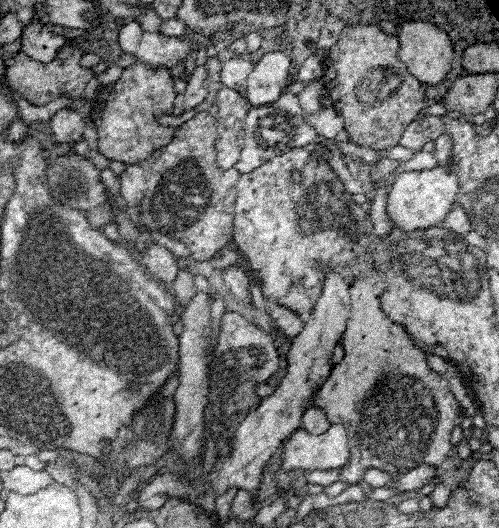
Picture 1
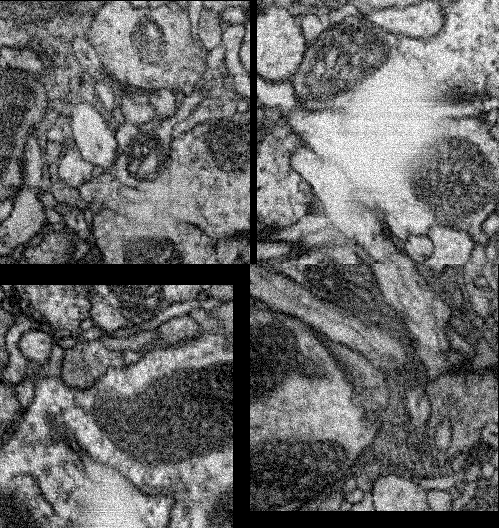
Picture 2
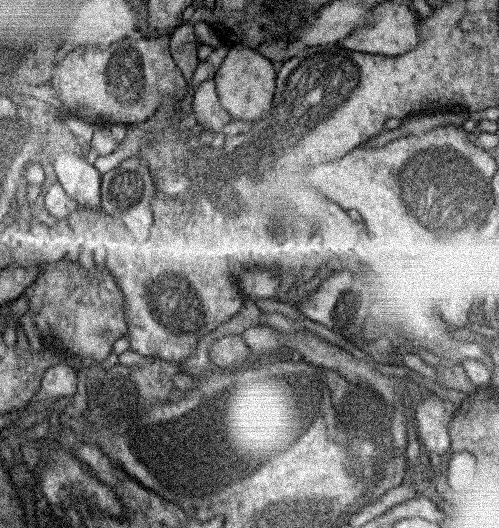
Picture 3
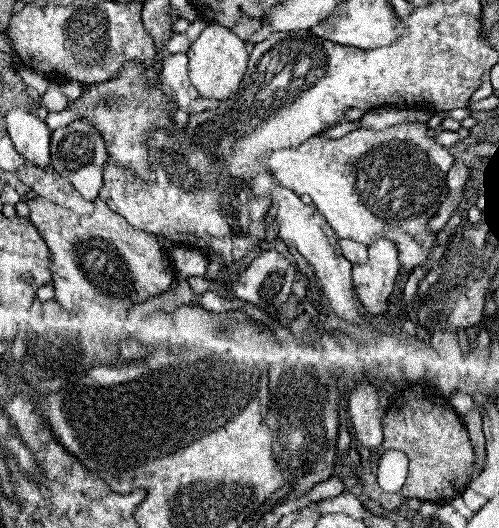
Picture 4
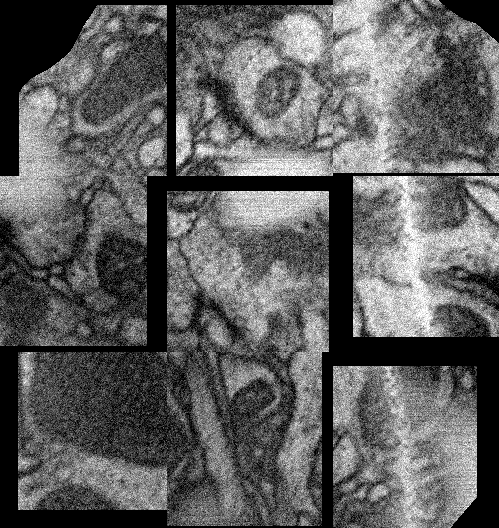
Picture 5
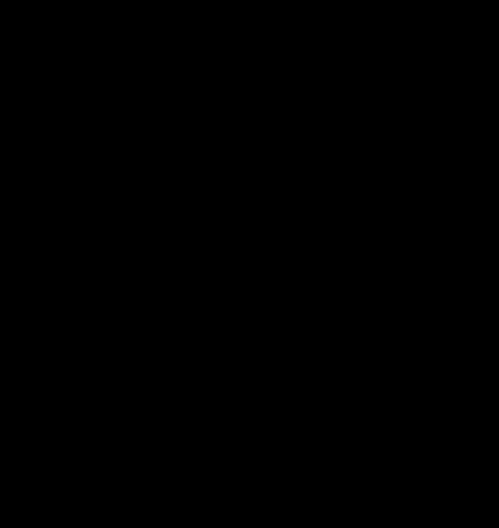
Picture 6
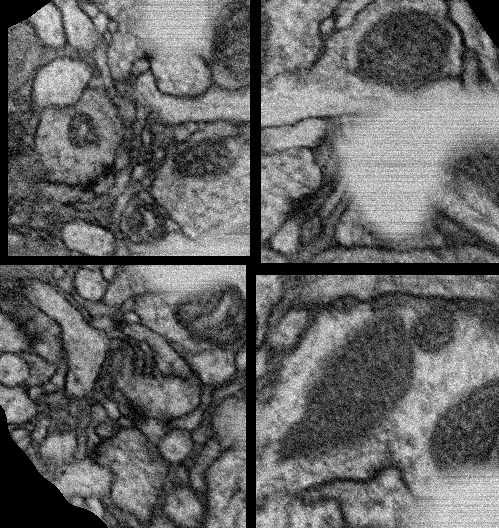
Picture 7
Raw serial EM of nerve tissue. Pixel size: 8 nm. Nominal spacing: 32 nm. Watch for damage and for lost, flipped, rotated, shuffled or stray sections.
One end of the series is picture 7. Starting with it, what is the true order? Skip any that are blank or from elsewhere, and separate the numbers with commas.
7, 2, 1, 5, 3, 4

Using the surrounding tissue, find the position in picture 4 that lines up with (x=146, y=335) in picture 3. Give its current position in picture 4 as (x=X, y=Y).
(x=71, y=288)

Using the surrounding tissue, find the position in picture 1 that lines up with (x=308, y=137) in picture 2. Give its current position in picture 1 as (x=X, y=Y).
(x=358, y=272)

